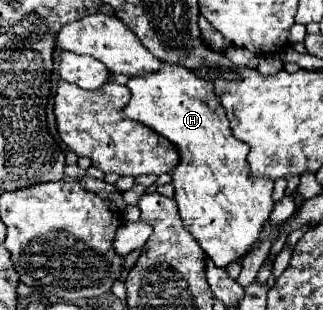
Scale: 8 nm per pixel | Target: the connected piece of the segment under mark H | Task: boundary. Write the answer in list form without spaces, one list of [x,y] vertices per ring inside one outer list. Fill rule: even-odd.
[[[163,64],[163,68],[151,76],[129,78],[127,88],[131,90],[131,100],[127,108],[123,108],[123,116],[149,126],[151,130],[173,142],[179,150],[181,162],[173,172],[173,186],[183,226],[187,228],[187,232],[193,234],[193,238],[199,242],[199,246],[217,268],[227,268],[235,260],[241,260],[259,240],[259,234],[269,222],[269,216],[275,208],[275,202],[271,198],[273,180],[257,178],[251,174],[245,160],[249,152],[247,144],[235,140],[225,112],[215,112],[219,108],[219,100],[213,94],[213,84],[209,80],[199,80],[193,72],[185,68]]]

